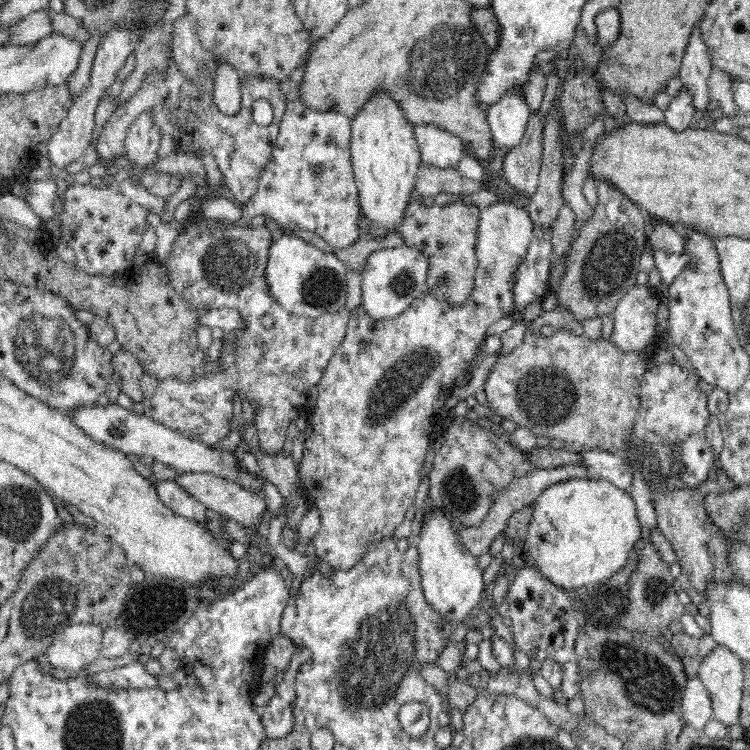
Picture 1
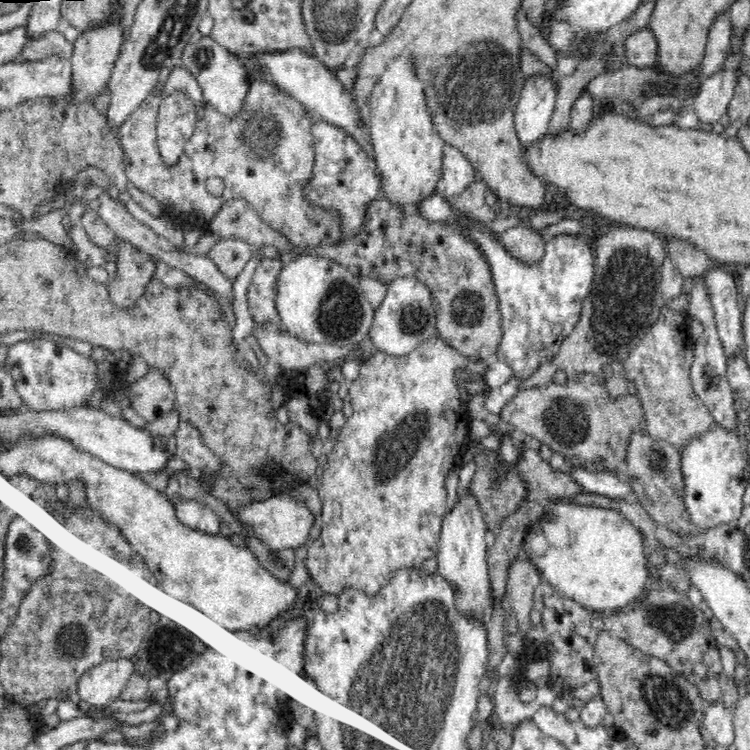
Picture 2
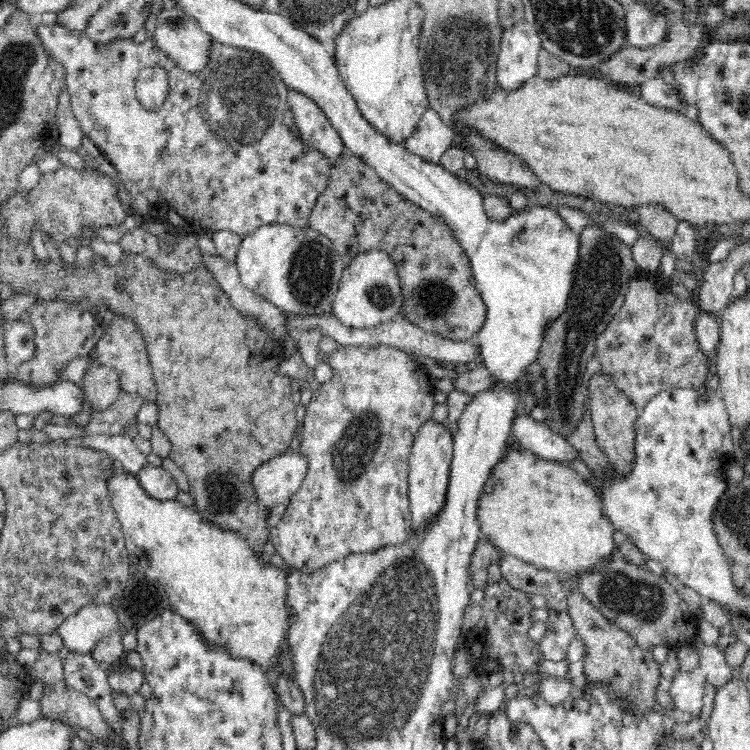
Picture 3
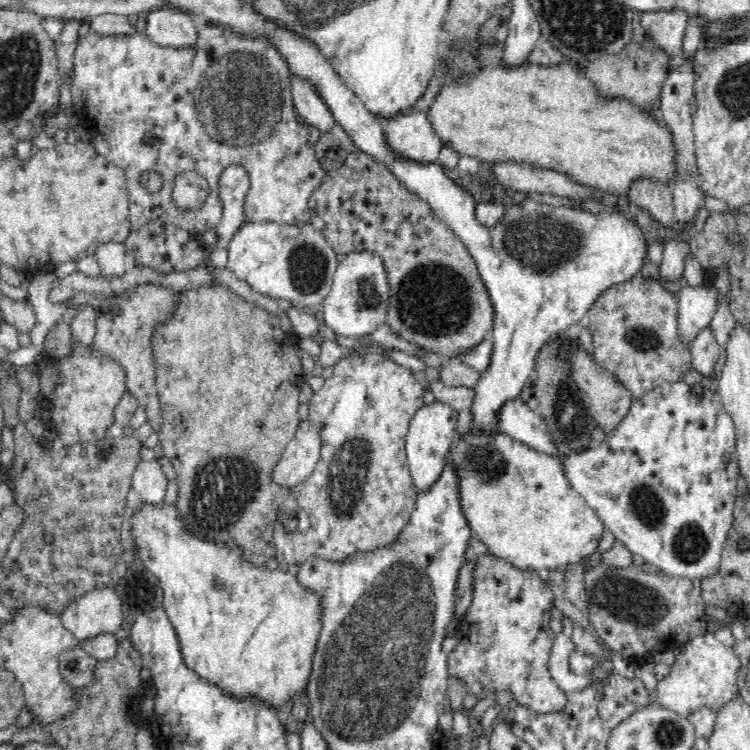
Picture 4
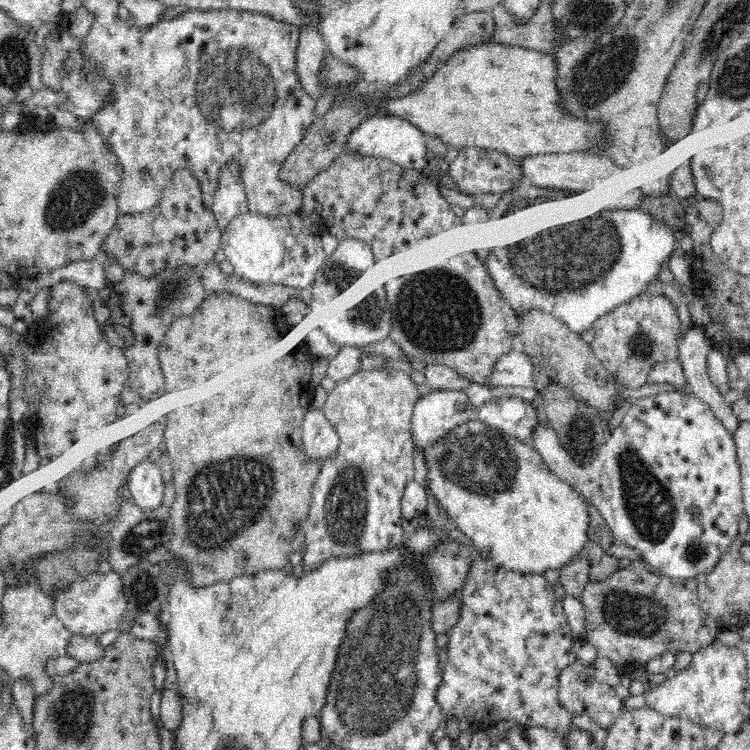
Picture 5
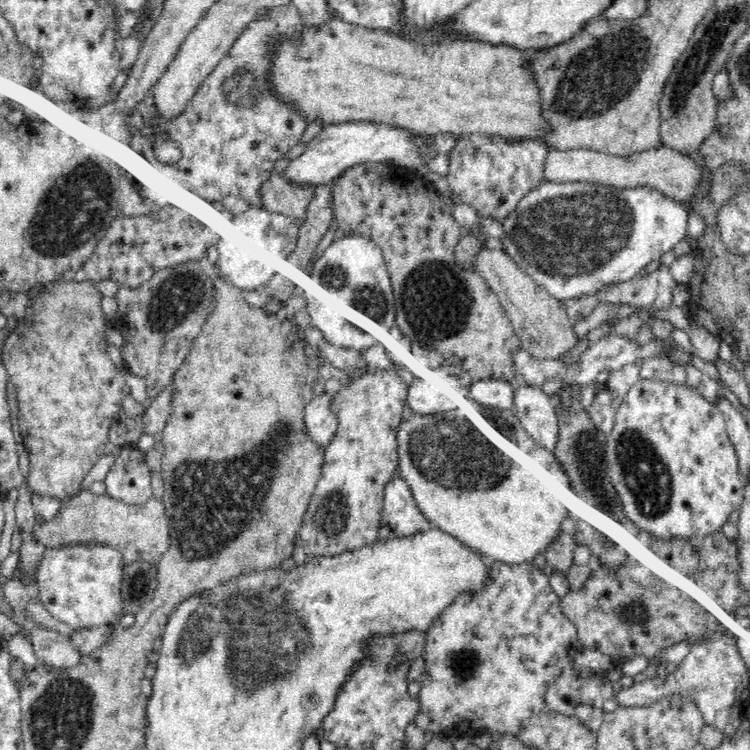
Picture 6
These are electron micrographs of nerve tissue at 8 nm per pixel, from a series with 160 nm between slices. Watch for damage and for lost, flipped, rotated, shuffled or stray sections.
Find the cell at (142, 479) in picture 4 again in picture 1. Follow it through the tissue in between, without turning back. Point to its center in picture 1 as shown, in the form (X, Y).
(170, 493)

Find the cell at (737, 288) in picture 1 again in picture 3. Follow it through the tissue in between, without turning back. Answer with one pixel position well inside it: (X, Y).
(746, 353)

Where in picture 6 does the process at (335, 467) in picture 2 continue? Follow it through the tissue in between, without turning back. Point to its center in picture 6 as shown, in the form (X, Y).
(344, 515)

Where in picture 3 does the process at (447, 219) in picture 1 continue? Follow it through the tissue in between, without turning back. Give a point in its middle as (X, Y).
(360, 213)

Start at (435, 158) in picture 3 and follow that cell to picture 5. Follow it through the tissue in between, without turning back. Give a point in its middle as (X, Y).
(389, 137)

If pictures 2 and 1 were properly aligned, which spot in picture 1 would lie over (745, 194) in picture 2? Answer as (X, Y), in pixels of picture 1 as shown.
(721, 174)

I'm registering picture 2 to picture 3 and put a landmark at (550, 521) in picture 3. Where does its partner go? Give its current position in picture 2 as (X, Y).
(575, 550)

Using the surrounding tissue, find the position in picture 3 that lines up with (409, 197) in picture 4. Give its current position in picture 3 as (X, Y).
(409, 197)

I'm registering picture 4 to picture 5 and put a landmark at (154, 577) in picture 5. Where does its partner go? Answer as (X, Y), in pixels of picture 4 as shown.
(151, 571)

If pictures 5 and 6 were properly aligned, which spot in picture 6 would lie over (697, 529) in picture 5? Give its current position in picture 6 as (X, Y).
(696, 514)

